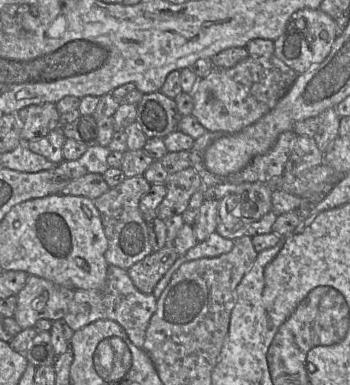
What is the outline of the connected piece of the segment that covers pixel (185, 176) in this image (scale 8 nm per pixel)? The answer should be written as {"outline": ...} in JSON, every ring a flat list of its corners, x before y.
{"outline":[[193,167,170,174,165,182,167,193,158,207,158,217,166,220,186,210,192,195,204,189,199,174]]}

